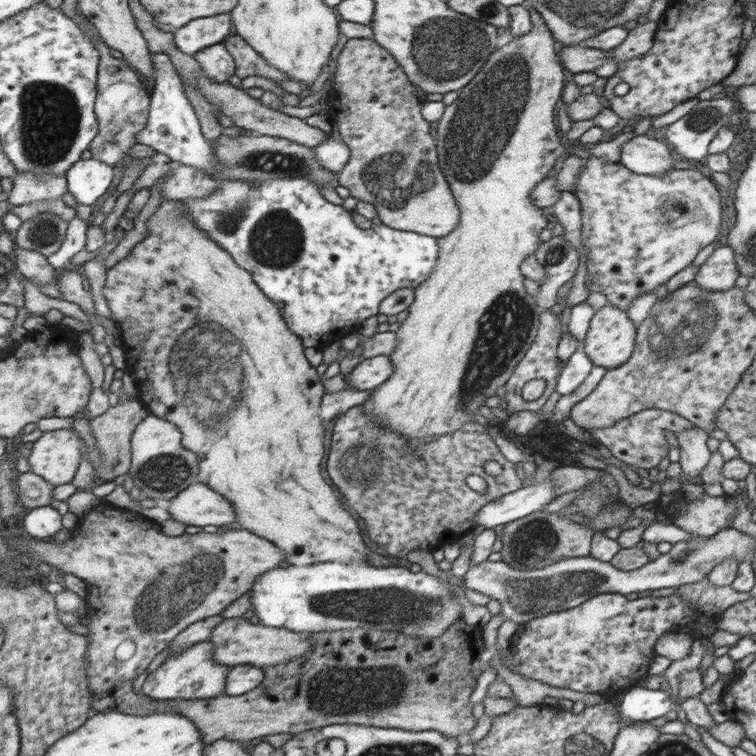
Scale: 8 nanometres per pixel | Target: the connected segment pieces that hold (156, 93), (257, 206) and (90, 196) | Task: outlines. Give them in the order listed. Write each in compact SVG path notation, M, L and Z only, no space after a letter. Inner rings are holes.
M152 54L154 68L154 87L149 96L148 116L145 126L137 135L135 142L150 146L159 154L168 156L170 160L183 166L191 166L207 175L224 170L222 165L217 165L211 142L206 140L199 131L194 109L191 107L187 94L182 88L182 80L176 74L176 66L172 65L171 58L165 54Z
M269 178L256 183L243 179L217 181L215 189L207 197L184 199L183 212L187 214L187 218L195 220L195 226L199 226L199 230L205 231L223 250L228 251L243 270L250 272L259 290L272 303L275 303L275 306L278 306L282 319L286 321L287 328L300 338L304 347L316 347L325 350L333 342L343 342L343 338L347 338L348 334L355 334L355 331L360 332L363 330L363 322L367 322L367 318L379 315L379 306L383 306L383 302L387 302L387 298L391 298L391 292L407 290L407 288L414 289L428 280L428 276L434 270L439 253L438 239L436 238L415 234L415 231L395 230L385 225L372 225L367 230L357 228L351 220L351 210L347 210L347 206L334 205L323 200L317 186L313 186L313 182L309 179Z
M95 158L79 160L67 173L68 190L79 204L95 204L113 186L115 170Z

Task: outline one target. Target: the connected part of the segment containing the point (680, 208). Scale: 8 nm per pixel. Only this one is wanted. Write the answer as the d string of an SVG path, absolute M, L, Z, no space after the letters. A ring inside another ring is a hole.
M593 155L585 156L584 164L576 175L575 185L573 185L572 193L581 204L581 234L582 244L587 251L586 260L586 274L589 276L595 276L593 281L585 281L584 286L589 294L597 292L597 294L603 294L606 298L608 305L618 307L621 311L627 311L629 306L635 300L635 298L642 296L647 292L655 292L657 286L661 286L665 280L670 280L673 274L677 274L678 271L683 270L687 264L691 264L691 260L695 258L695 254L707 246L709 242L715 240L717 232L719 232L719 224L721 224L721 204L719 204L719 192L715 190L715 186L699 172L694 170L670 170L665 172L662 176L651 176L645 174L634 174L633 171L627 170L620 162L611 162L611 160L601 160Z

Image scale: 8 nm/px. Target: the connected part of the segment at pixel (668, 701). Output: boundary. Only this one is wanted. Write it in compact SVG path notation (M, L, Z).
M635 686L623 692L621 701L619 701L619 714L625 720L647 722L665 715L670 710L677 712L679 705L667 691Z

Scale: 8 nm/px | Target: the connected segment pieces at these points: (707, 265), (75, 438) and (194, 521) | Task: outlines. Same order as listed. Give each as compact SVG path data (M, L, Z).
M724 243L715 246L698 268L692 281L707 291L717 292L733 288L735 278L740 274L734 251Z
M69 428L42 433L33 442L27 458L30 471L53 486L73 482L83 460L82 441L77 432Z
M195 483L169 499L167 512L170 519L187 526L204 527L229 526L234 521L235 512L231 502L206 483Z

